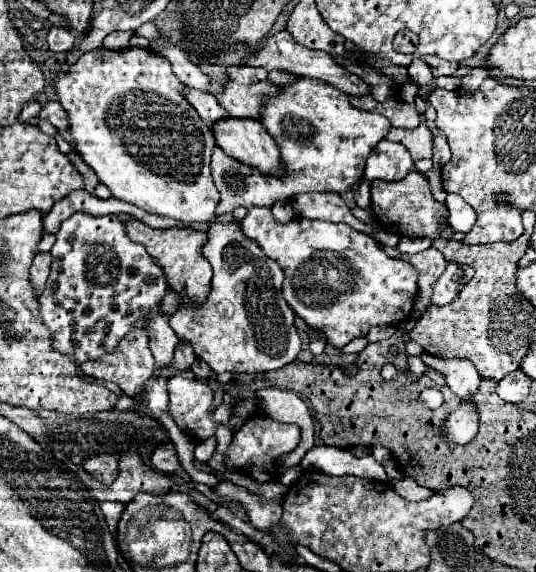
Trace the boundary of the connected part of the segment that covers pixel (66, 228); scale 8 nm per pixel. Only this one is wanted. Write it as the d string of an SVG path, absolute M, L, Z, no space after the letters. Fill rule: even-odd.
M85 212L73 214L61 224L57 242L51 248L51 256L51 274L47 278L43 294L39 296L39 312L45 320L45 326L53 332L53 348L57 348L57 352L65 356L71 356L77 366L87 360L97 360L99 356L105 356L105 352L113 352L113 348L117 348L117 344L129 334L129 330L133 330L135 322L143 320L149 310L155 308L161 298L171 292L163 268L147 254L143 244L129 240L123 222L113 214L99 218ZM91 254L97 256L95 266L89 262Z

